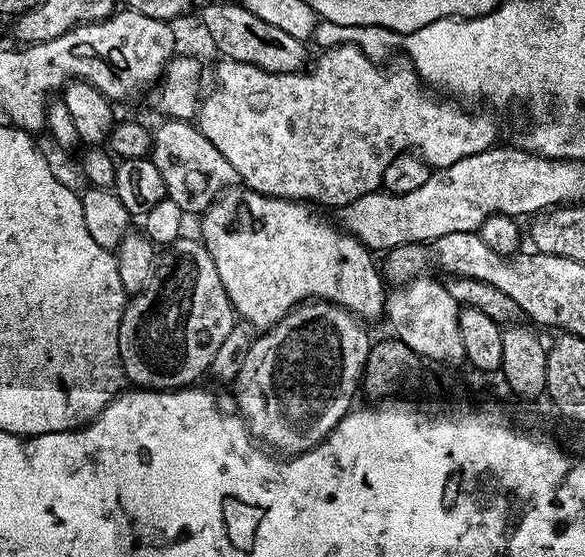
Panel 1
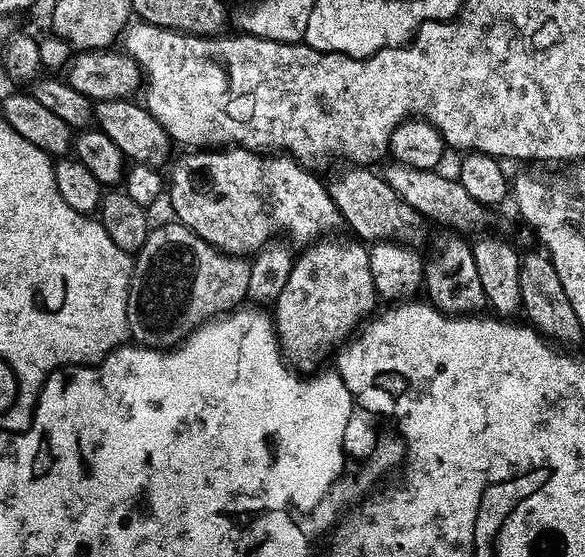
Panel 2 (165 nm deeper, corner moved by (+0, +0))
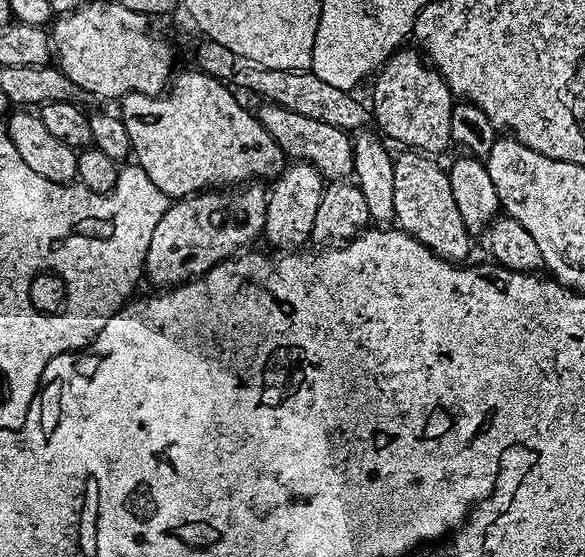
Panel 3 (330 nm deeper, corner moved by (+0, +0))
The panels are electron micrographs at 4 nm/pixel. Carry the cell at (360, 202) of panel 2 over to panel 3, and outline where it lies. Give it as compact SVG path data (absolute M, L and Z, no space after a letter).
M264 102L261 105L260 112L258 111L260 124L287 155L289 152L294 156L292 158L299 158L311 164L324 178L348 178L353 175L353 141L345 129L330 126L319 118L308 118L297 112L291 112L271 102Z

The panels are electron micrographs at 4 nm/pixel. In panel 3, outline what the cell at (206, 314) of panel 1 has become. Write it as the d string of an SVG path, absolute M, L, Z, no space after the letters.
M252 182L245 188L237 187L235 190L205 190L195 196L186 196L168 204L166 214L162 214L162 222L154 226L154 234L150 238L150 250L146 250L144 259L144 276L152 284L157 284L157 289L171 290L193 278L200 278L203 272L211 273L216 265L235 257L252 239L259 237L264 230L268 192L265 185Z

